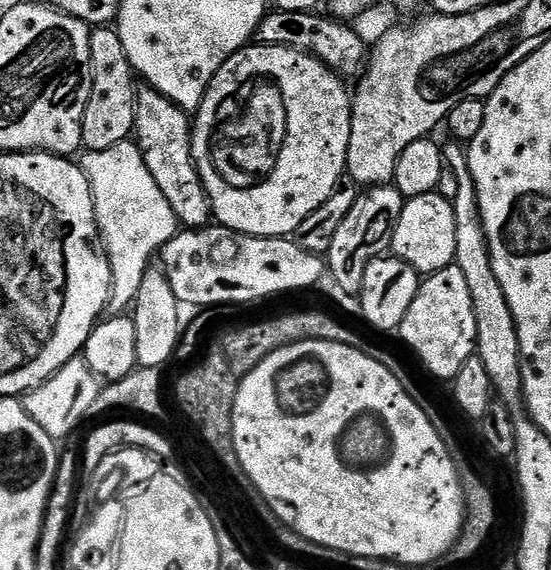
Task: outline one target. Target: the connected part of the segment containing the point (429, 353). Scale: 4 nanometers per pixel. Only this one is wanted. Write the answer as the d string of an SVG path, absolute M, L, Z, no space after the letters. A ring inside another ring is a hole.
M456 263L443 267L443 271L430 273L422 280L403 319L399 336L413 348L414 355L425 364L426 371L445 383L452 382L453 377L459 375L459 367L475 355L475 307L471 307L471 290Z

